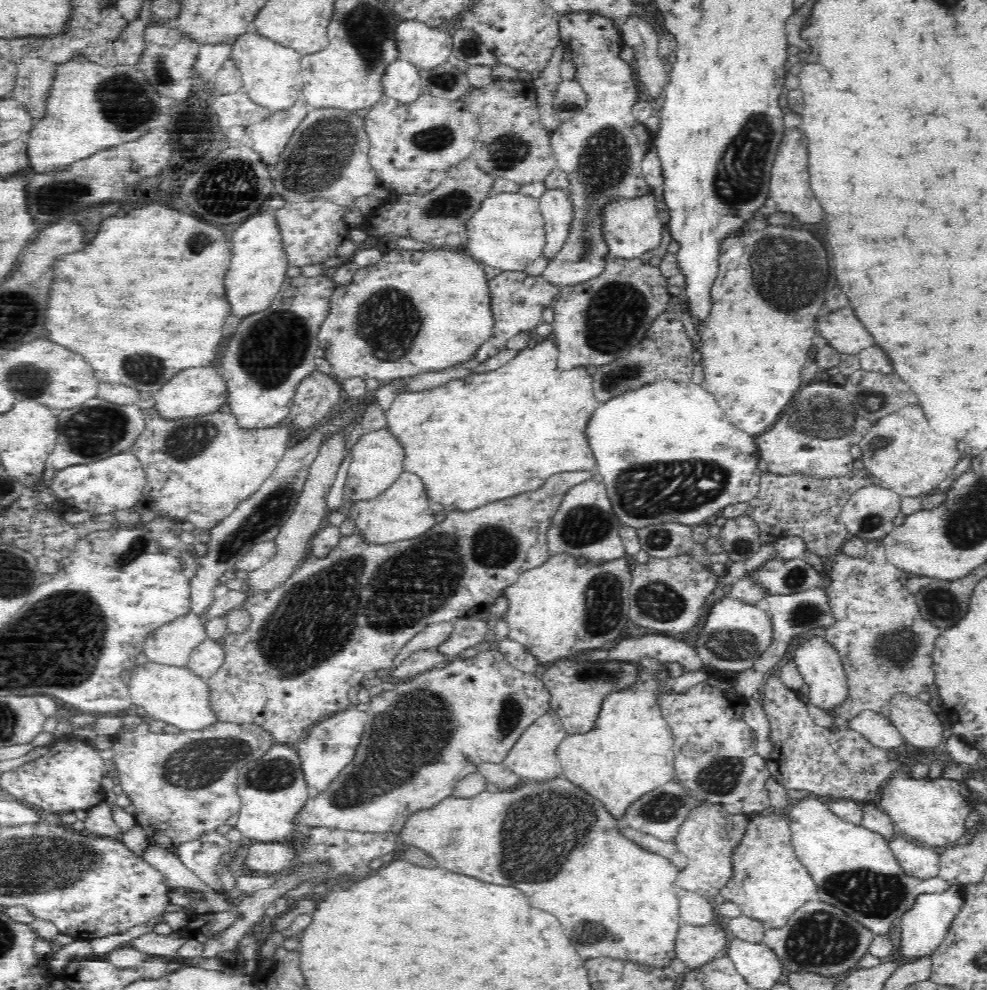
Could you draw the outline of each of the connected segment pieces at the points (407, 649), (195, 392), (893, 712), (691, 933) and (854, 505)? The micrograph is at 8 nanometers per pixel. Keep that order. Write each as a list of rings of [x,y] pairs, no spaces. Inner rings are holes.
[[[440,622],[427,624],[420,629],[410,640],[407,640],[393,658],[393,667],[398,666],[405,658],[408,658],[413,652],[424,649],[433,649],[438,643],[441,643],[453,629],[453,624],[449,622]]]
[[[200,365],[199,367],[184,367],[176,376],[162,385],[160,390],[154,392],[155,407],[160,415],[164,417],[198,416],[206,413],[216,412],[227,402],[226,381],[222,378],[222,371],[217,367]]]
[[[894,693],[887,702],[887,713],[892,725],[905,742],[918,749],[933,749],[947,739],[942,723],[928,703],[908,693]]]
[[[682,922],[676,929],[674,953],[676,958],[692,969],[724,952],[728,935],[725,928],[717,925],[693,926]]]
[[[875,483],[858,488],[842,506],[841,522],[848,532],[867,539],[882,538],[901,513],[901,496]]]

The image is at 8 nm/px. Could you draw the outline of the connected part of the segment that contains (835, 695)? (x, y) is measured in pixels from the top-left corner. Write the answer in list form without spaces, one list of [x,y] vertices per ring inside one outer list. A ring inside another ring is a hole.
[[[816,635],[803,644],[800,644],[792,658],[808,686],[806,702],[810,702],[816,708],[822,708],[827,713],[832,713],[836,706],[840,706],[847,699],[847,678],[841,670],[841,662],[837,652],[823,642],[821,636]]]

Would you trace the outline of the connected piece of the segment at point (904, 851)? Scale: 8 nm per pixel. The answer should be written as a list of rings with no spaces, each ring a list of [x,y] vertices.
[[[900,836],[887,842],[897,866],[908,876],[918,879],[933,877],[938,872],[939,850],[917,844],[914,840]]]

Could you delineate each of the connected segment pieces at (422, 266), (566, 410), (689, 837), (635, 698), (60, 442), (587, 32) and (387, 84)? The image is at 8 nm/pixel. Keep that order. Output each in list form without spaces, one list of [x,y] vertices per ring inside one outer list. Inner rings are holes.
[[[439,247],[439,249],[435,248],[428,250],[428,252],[426,250],[390,249],[383,251],[382,258],[376,264],[360,266],[360,268],[356,269],[352,280],[348,284],[335,287],[329,313],[326,320],[320,325],[317,339],[319,340],[319,346],[324,350],[325,359],[331,364],[331,372],[333,372],[332,374],[337,380],[357,376],[362,377],[364,380],[376,378],[385,384],[392,380],[416,376],[418,373],[444,370],[469,360],[477,346],[492,334],[492,327],[491,296],[484,268],[480,263],[470,258],[468,254],[459,254],[457,248]]]
[[[553,337],[540,338],[534,346],[527,345],[522,350],[518,350],[512,360],[508,360],[504,366],[500,366],[496,370],[488,370],[488,372],[482,373],[472,372],[470,375],[456,377],[443,385],[434,385],[427,389],[418,389],[417,391],[402,390],[395,396],[386,412],[386,426],[402,444],[405,453],[403,467],[409,472],[420,476],[421,480],[424,480],[429,500],[440,502],[446,509],[458,508],[468,512],[468,510],[474,510],[474,508],[484,506],[484,504],[490,504],[492,501],[507,499],[518,496],[522,492],[537,490],[545,484],[545,481],[550,476],[558,474],[558,472],[596,471],[596,460],[585,435],[588,418],[598,408],[598,402],[596,402],[594,394],[592,394],[592,378],[584,366],[576,366],[576,368],[570,368],[570,370],[559,369],[557,367],[557,356],[558,347]]]
[[[699,802],[692,807],[672,838],[672,842],[686,860],[686,864],[679,868],[673,884],[678,889],[708,896],[712,900],[719,896],[719,888],[731,875],[731,864],[729,864],[731,848],[741,837],[743,824],[747,818],[748,815],[728,813],[724,808],[712,803]]]
[[[649,656],[634,663],[635,681],[605,694],[594,728],[583,733],[567,733],[555,750],[562,776],[602,801],[612,816],[620,820],[633,800],[675,778],[672,731],[657,703],[658,674],[664,670],[664,663]]]
[[[98,396],[90,397],[78,406],[56,412],[60,412],[58,414],[60,432],[57,434],[54,450],[47,456],[40,480],[31,486],[34,492],[41,493],[51,489],[55,475],[68,466],[96,462],[122,450],[131,450],[133,440],[142,432],[145,425],[144,412],[136,404],[119,406]]]
[[[574,11],[557,15],[558,35],[560,43],[566,44],[570,60],[576,68],[573,78],[587,94],[588,102],[580,112],[571,116],[550,134],[552,152],[557,162],[557,168],[567,174],[569,180],[568,192],[573,202],[573,221],[559,252],[546,264],[541,277],[558,287],[569,287],[593,276],[596,276],[605,263],[608,255],[607,246],[601,238],[601,218],[599,210],[614,195],[622,197],[637,197],[650,193],[649,184],[641,171],[640,161],[648,150],[654,134],[649,132],[644,124],[632,114],[633,106],[638,103],[638,90],[632,79],[632,71],[628,63],[619,58],[619,50],[624,45],[621,35],[614,28],[610,15],[600,11]]]
[[[396,57],[391,60],[380,75],[384,97],[410,104],[422,92],[424,86],[420,83],[419,68],[411,62]]]

